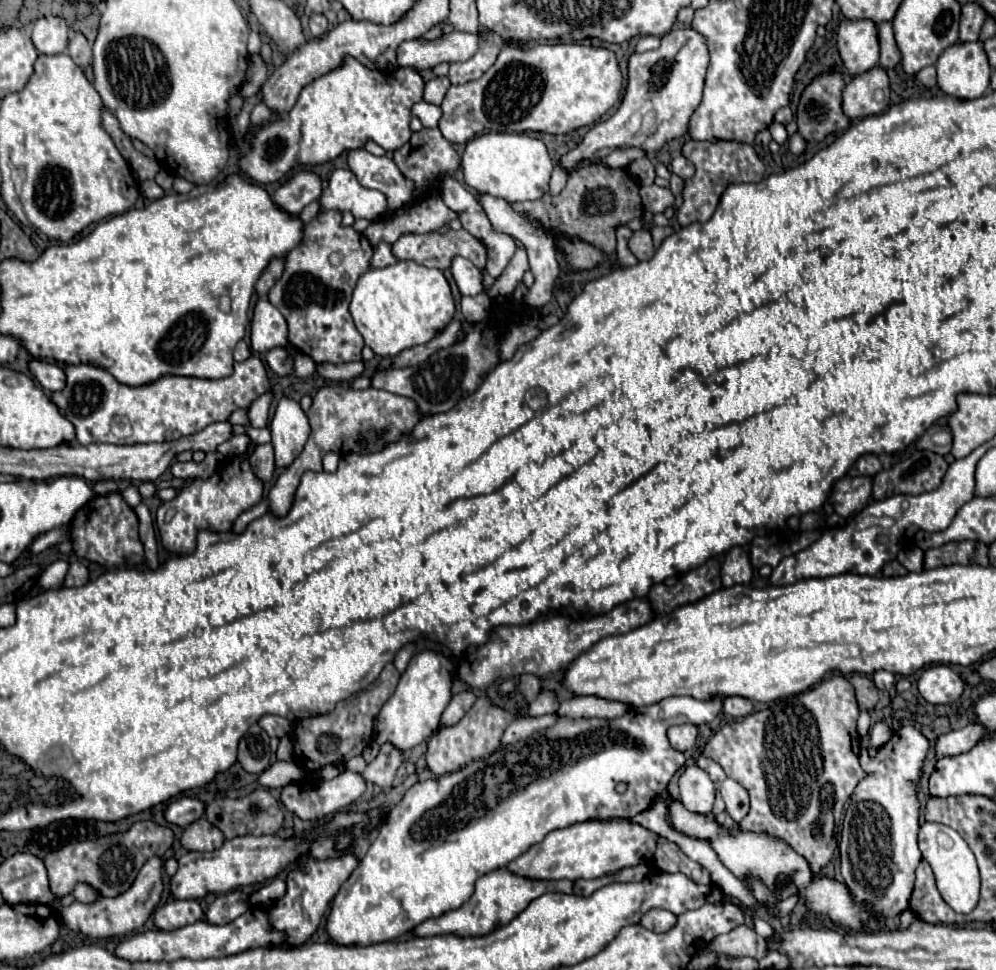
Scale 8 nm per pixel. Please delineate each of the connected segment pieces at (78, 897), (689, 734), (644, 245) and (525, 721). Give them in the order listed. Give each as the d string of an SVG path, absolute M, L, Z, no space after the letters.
M76 884L76 888L72 890L72 896L76 902L82 902L82 904L88 904L88 902L94 902L100 894L88 886L88 884Z
M682 724L682 726L672 726L668 730L668 740L670 744L680 750L680 752L688 752L692 748L696 748L696 734L698 728L694 724Z
M646 228L634 232L628 246L630 246L630 250L634 252L634 256L636 256L638 260L650 260L650 258L654 256L652 236L650 236L650 230L646 230Z
M546 714L540 718L518 718L506 728L506 732L502 736L502 744L512 744L512 742L518 742L518 740L530 736L532 732L550 728L556 724L558 718L560 718L558 714Z

